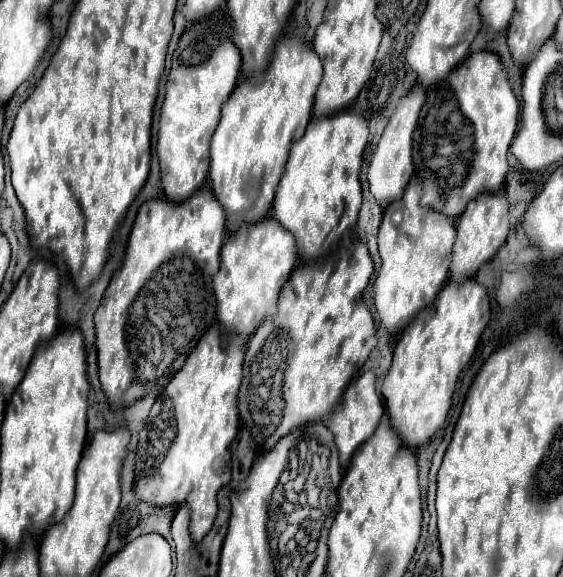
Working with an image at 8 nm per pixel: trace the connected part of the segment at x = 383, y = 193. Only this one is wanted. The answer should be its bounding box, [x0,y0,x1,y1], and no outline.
[367,87,425,207]

